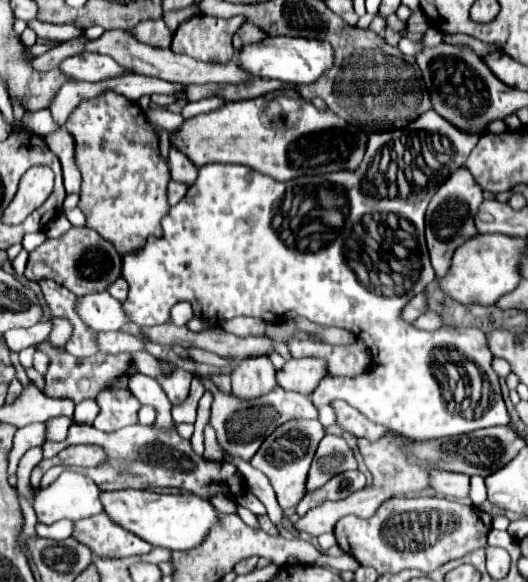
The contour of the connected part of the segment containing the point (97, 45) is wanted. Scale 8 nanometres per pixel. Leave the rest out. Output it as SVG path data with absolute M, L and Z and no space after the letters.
M108 30L98 40L88 40L86 36L78 36L78 38L72 38L68 42L62 42L54 50L34 58L32 60L32 68L36 72L48 72L48 70L56 68L64 58L74 56L74 54L82 54L82 52L98 52L98 54L112 56L118 64L122 64L122 68L126 68L130 72L156 76L156 78L170 80L170 82L176 82L176 84L206 84L206 82L214 82L214 84L248 84L248 82L252 82L256 78L256 76L250 76L234 60L230 62L230 66L228 64L214 64L214 62L198 62L198 60L194 60L190 56L174 54L172 50L158 50L158 48L140 44L124 30Z

